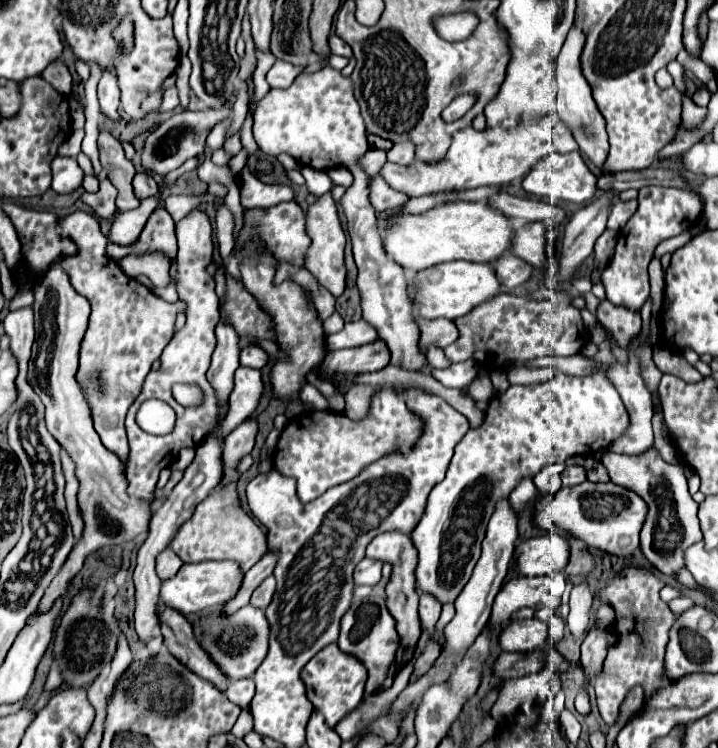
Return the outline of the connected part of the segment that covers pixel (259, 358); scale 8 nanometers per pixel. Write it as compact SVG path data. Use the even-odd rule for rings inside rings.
M245 345L245 347L241 347L239 363L241 363L243 367L261 369L261 367L267 363L267 353L265 353L261 347L257 347L257 345Z

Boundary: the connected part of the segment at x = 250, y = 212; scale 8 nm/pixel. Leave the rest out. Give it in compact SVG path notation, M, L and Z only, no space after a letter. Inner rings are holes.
M279 203L275 207L253 207L245 209L243 213L243 227L237 237L237 247L235 255L239 261L243 261L247 255L257 255L257 253L269 253L273 259L277 259L277 269L287 263L293 267L305 267L307 259L307 249L311 245L311 239L307 235L305 227L305 211L295 203Z

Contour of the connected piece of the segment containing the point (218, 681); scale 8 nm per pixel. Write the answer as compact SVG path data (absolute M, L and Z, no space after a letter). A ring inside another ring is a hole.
M159 605L159 621L161 621L161 633L165 637L167 651L173 653L181 663L191 667L191 671L195 671L199 677L215 683L223 691L225 675L199 647L199 643L195 641L195 633L189 621L185 619L185 615L165 605Z

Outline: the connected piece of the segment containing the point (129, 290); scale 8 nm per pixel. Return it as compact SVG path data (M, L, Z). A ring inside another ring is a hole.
M75 211L69 217L63 217L59 227L63 229L63 235L79 243L79 253L65 259L65 269L71 277L71 285L91 303L89 329L79 353L77 381L89 393L93 427L101 437L101 443L125 465L129 459L125 437L127 409L139 395L151 363L159 359L163 347L175 335L177 313L185 313L187 305L181 299L177 303L167 303L137 279L127 277L117 261L107 257L107 237L99 231L99 221L93 215Z

